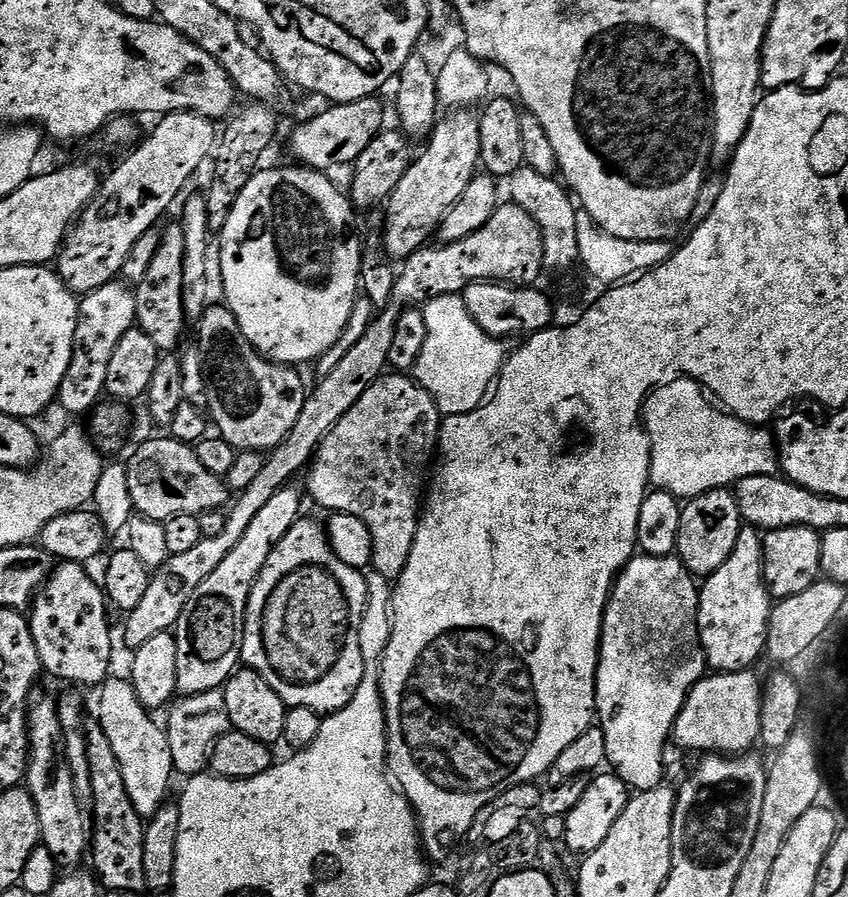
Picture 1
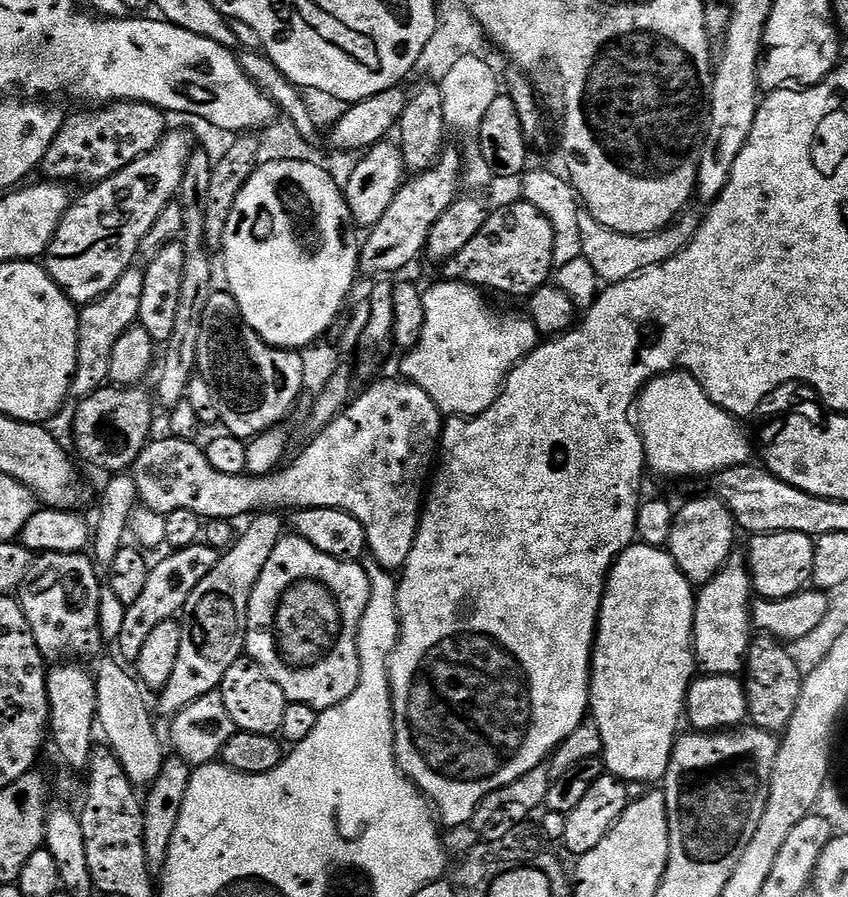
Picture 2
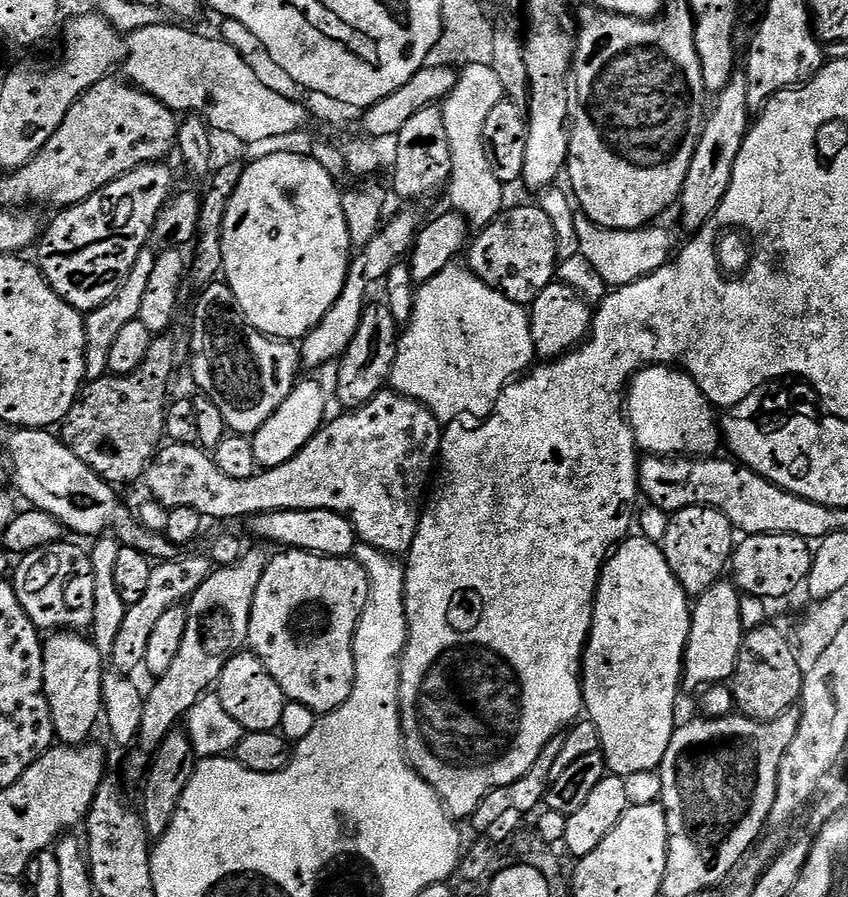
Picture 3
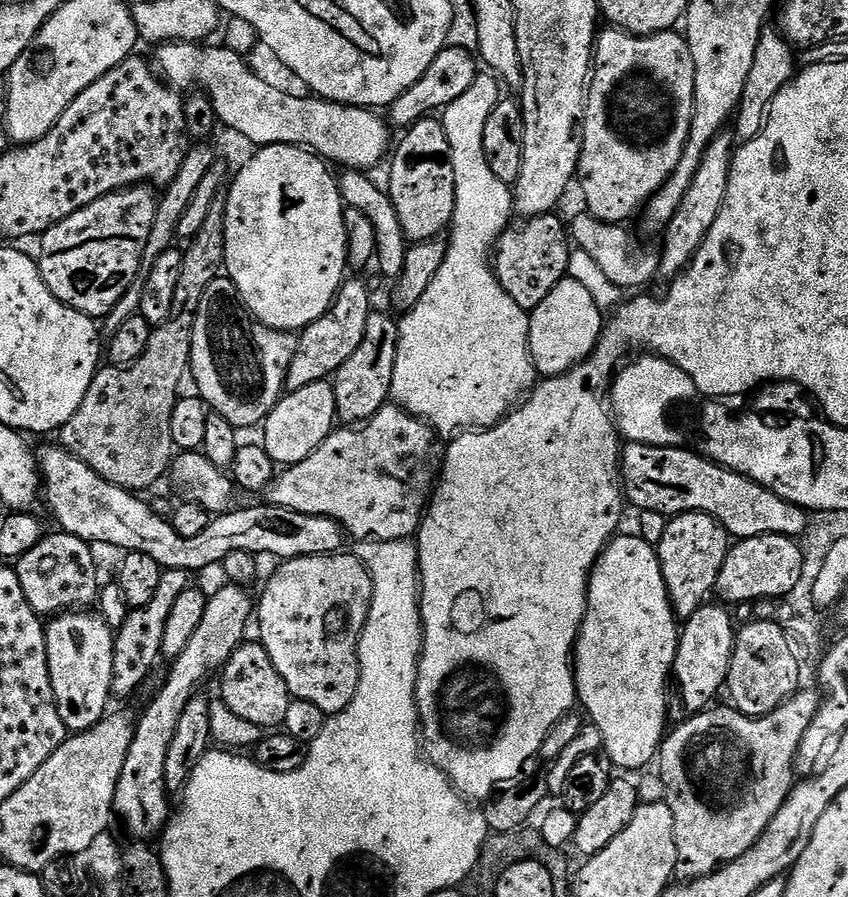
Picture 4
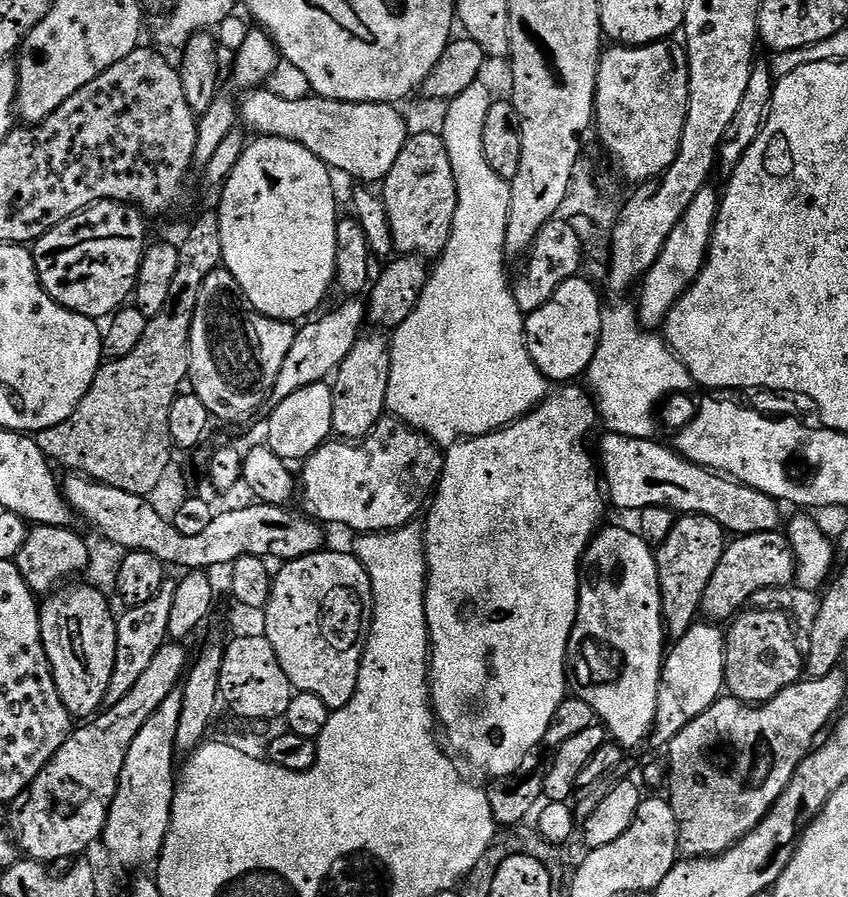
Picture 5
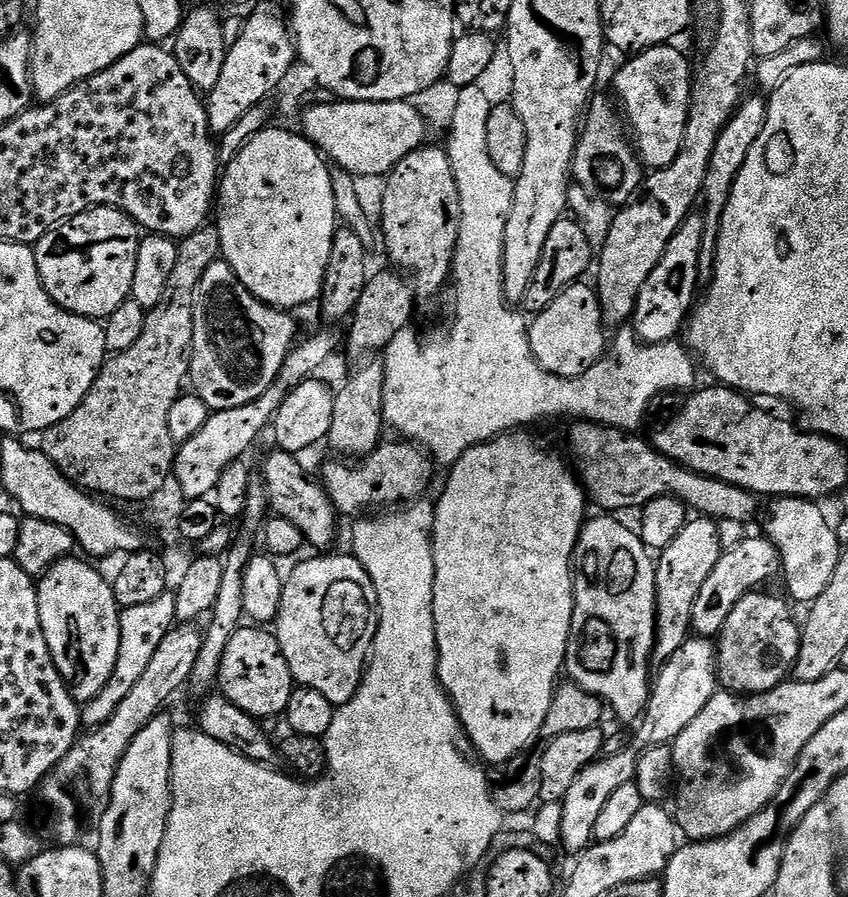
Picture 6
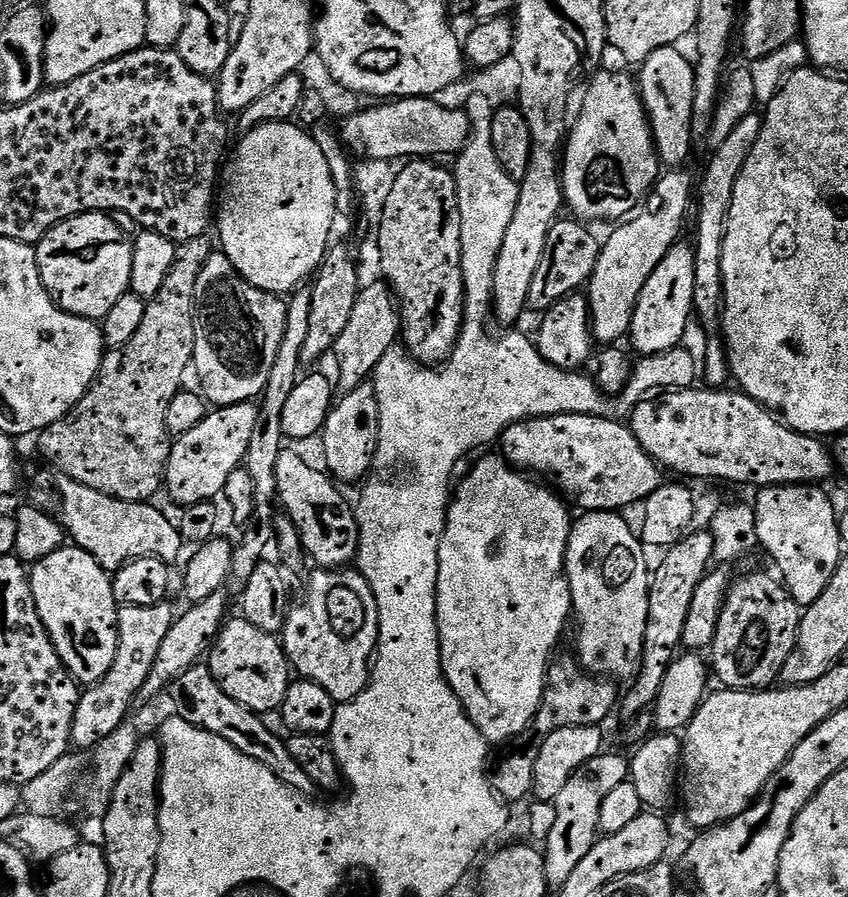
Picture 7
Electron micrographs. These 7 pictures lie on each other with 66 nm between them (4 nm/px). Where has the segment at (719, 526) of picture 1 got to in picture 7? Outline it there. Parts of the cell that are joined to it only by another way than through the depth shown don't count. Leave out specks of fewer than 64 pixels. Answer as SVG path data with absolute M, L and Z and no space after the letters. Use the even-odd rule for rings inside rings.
M708 530L691 531L661 555L664 557L657 568L655 565L648 586L648 617L640 668L627 685L628 693L625 696L623 693L618 704L619 711L624 711L625 717L636 717L655 705L658 690L662 690L662 682L666 678L666 670L670 670L673 660L681 651L690 602L694 599L694 590L698 590L698 582L702 582L702 578L710 571L714 544L714 538Z

